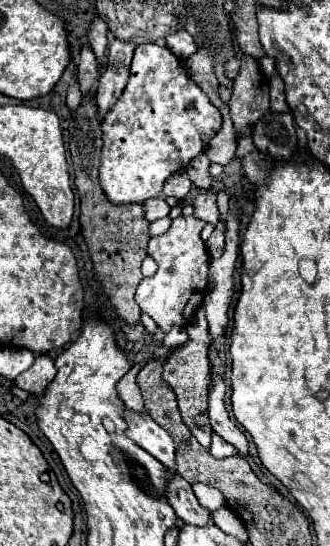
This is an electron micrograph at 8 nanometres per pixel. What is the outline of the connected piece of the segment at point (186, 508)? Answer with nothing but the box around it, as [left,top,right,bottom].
[168,475,210,525]

